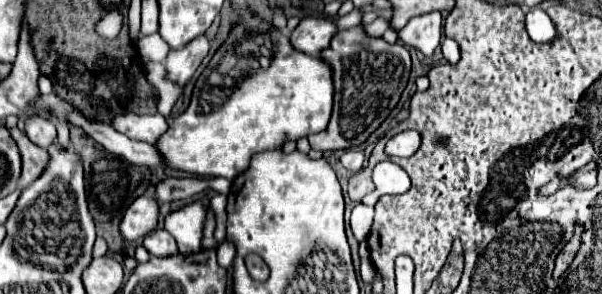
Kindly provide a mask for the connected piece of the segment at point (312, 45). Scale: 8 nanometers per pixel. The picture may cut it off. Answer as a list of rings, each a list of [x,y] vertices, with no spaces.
[[[305,16],[291,32],[289,42],[295,50],[305,52],[309,56],[317,56],[325,46],[329,46],[329,40],[335,36],[335,32],[337,28],[329,18]]]

